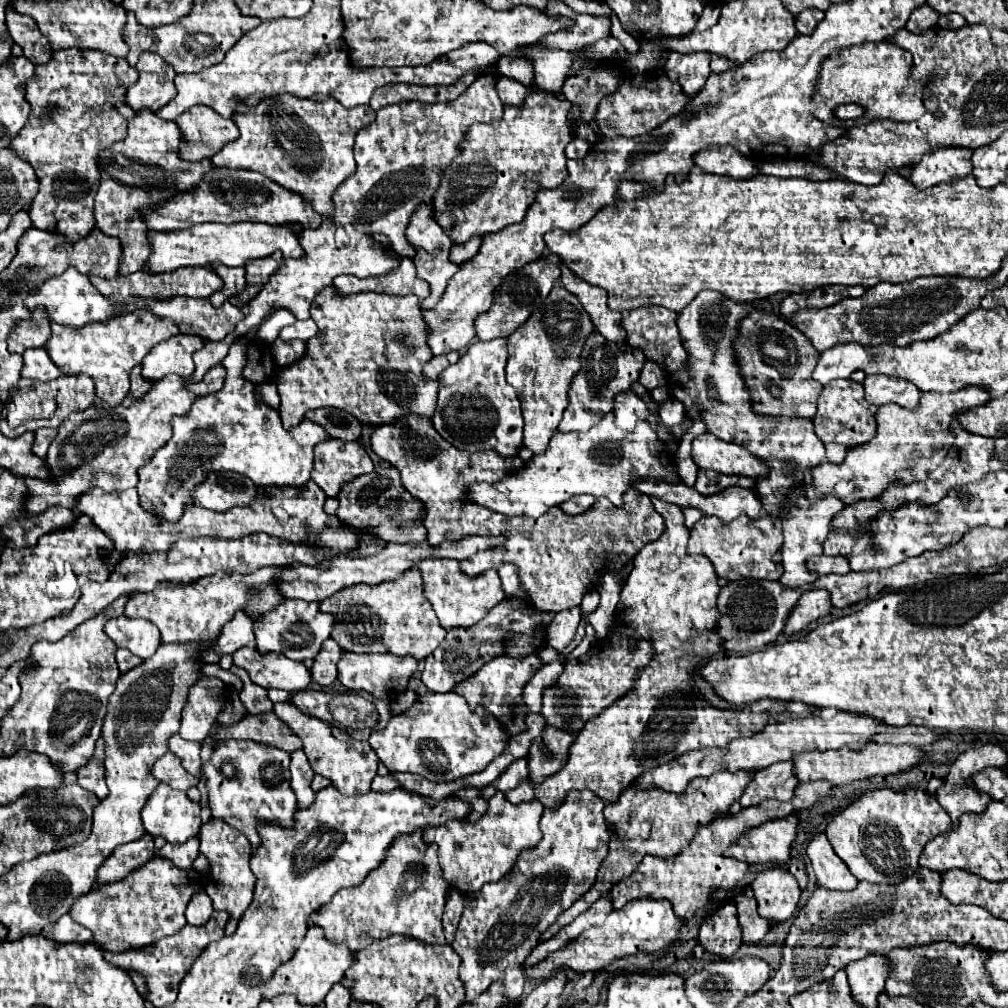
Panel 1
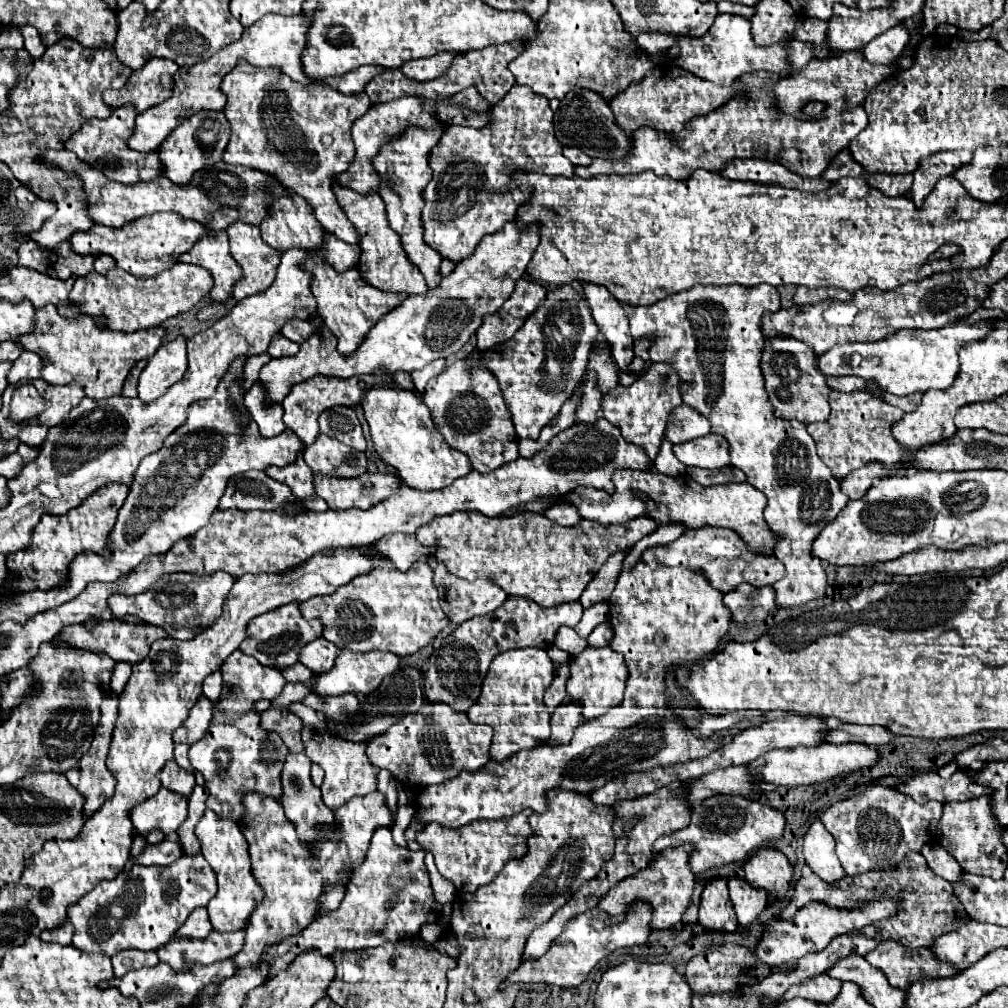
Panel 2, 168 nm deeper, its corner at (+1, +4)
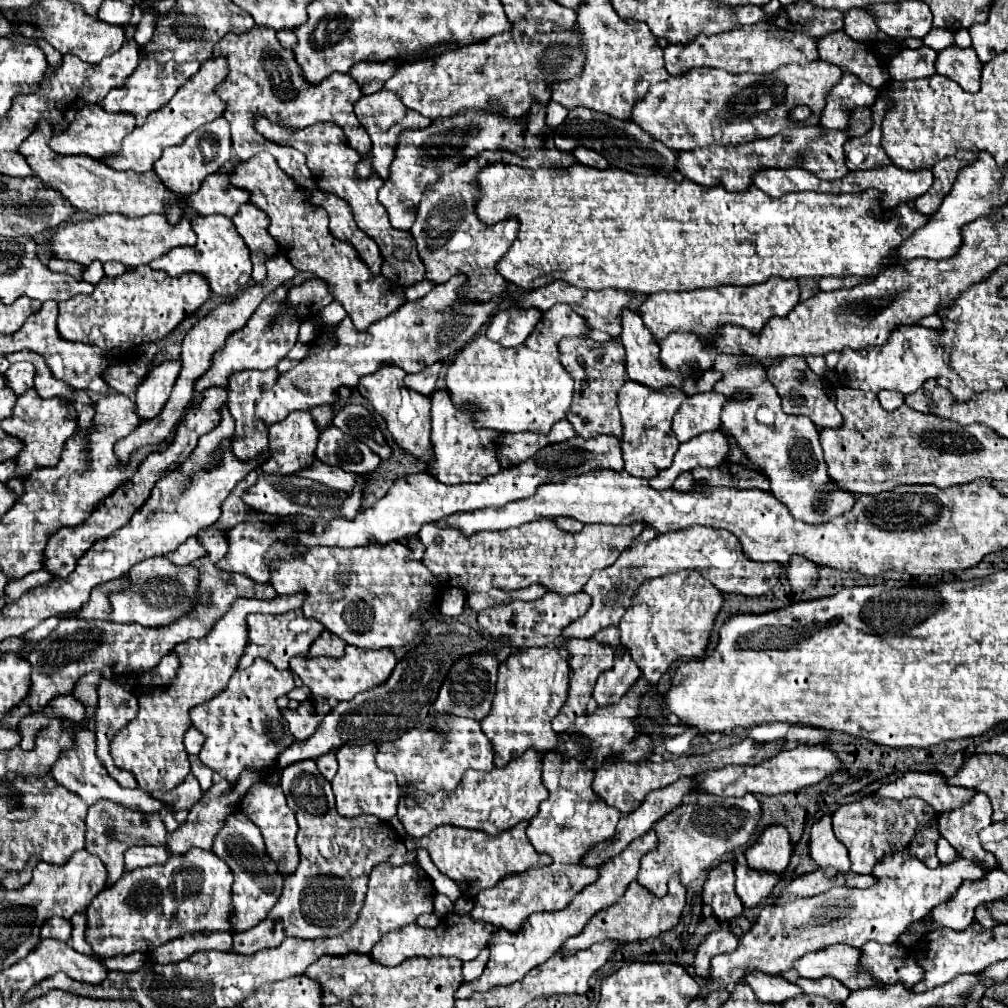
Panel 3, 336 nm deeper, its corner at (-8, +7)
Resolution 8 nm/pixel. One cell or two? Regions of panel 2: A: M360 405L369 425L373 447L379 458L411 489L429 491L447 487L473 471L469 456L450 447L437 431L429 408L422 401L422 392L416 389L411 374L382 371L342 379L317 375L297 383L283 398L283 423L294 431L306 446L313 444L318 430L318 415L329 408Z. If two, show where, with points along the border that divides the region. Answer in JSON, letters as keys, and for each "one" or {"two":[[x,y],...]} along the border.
{"A":{"two":[[421,398],[411,390],[393,384],[375,384],[362,397],[359,402],[360,404]]}}

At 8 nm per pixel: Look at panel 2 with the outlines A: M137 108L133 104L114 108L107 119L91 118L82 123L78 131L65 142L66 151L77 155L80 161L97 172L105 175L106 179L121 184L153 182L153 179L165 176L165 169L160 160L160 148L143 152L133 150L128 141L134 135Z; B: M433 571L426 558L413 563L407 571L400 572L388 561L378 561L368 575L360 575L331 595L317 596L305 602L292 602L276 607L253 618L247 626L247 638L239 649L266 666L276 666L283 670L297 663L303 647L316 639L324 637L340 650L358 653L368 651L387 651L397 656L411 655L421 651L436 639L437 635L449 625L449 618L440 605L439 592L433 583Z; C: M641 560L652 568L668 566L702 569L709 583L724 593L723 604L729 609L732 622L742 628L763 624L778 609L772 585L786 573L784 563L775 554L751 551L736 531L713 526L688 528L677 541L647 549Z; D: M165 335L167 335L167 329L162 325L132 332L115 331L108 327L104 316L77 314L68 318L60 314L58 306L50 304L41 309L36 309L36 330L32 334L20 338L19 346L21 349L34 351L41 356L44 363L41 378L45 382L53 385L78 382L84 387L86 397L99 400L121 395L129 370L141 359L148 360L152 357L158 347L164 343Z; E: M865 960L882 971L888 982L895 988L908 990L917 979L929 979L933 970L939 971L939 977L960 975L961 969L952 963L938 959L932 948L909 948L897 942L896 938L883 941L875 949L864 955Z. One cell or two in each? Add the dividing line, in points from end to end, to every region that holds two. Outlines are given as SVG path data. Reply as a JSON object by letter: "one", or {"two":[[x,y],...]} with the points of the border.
{"A":"one","B":{"two":[[300,602],[300,612],[306,618],[318,618],[320,620],[323,636]]},"C":{"two":[[771,585],[764,584],[757,587],[751,582],[743,581],[724,594]]},"D":"one","E":"one"}

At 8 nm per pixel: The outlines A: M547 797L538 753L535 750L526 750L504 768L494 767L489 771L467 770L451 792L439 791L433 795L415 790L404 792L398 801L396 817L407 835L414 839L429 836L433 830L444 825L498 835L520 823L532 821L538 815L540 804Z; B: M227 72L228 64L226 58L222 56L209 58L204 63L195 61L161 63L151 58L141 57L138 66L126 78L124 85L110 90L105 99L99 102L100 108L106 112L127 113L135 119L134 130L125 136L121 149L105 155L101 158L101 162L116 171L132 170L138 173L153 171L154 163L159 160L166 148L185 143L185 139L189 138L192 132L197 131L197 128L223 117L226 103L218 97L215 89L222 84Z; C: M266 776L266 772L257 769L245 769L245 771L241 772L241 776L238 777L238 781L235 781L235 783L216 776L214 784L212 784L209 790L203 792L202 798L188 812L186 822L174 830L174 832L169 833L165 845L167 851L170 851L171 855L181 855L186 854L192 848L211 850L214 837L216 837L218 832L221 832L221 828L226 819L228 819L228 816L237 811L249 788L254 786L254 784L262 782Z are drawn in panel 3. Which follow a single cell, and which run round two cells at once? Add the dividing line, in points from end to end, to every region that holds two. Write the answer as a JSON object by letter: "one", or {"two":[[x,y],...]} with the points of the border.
{"A":"one","B":{"two":[[201,63],[199,68],[163,106],[152,111],[142,125],[135,127]]},"C":"one"}

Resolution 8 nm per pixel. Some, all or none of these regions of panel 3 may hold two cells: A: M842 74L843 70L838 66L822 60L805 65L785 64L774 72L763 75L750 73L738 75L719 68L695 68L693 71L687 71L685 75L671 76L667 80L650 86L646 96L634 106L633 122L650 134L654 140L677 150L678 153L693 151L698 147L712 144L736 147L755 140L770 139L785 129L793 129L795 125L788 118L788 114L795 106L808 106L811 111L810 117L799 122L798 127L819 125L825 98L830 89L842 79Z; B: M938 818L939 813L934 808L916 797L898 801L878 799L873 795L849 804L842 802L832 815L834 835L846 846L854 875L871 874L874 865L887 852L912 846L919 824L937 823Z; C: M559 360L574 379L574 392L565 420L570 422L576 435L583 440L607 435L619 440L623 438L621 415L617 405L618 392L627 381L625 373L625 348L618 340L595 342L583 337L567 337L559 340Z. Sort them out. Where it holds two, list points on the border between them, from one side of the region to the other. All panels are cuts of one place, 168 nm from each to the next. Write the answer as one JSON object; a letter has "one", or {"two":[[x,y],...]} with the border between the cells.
{"A":"one","B":"one","C":"one"}

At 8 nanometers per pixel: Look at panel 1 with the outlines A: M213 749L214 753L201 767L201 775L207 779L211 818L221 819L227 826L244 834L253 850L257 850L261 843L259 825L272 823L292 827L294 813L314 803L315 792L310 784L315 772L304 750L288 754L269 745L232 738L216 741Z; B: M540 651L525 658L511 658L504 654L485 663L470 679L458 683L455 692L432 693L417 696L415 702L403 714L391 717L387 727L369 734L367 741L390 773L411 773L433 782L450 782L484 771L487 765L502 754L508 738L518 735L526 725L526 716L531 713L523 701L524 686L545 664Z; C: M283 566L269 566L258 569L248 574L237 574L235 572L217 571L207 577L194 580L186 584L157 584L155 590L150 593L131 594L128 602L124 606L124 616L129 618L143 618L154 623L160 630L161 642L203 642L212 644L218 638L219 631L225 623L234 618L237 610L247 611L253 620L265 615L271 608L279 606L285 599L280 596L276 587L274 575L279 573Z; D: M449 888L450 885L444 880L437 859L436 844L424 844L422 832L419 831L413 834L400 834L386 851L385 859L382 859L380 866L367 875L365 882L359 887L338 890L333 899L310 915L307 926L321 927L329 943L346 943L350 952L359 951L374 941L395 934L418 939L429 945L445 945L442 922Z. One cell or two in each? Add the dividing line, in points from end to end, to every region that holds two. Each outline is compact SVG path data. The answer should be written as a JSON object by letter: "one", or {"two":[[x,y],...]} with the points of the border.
{"A":{"two":[[291,754],[288,765],[290,774],[289,787],[295,797],[298,809]]},"B":{"two":[[455,691],[471,710],[479,709],[491,714],[504,728],[508,737]]},"C":"one","D":"one"}

